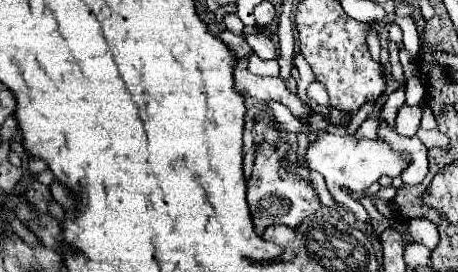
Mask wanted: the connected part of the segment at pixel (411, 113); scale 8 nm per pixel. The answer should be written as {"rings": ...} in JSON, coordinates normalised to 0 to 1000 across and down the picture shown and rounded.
{"rings":[[[921,371],[921,379],[908,386],[908,393],[878,386],[856,474],[860,474],[865,489],[873,489],[873,496],[891,496],[891,504],[908,496],[913,467],[917,467],[917,430],[921,430],[921,401],[917,401],[917,393],[926,393],[926,386],[934,386],[934,379]]]}

